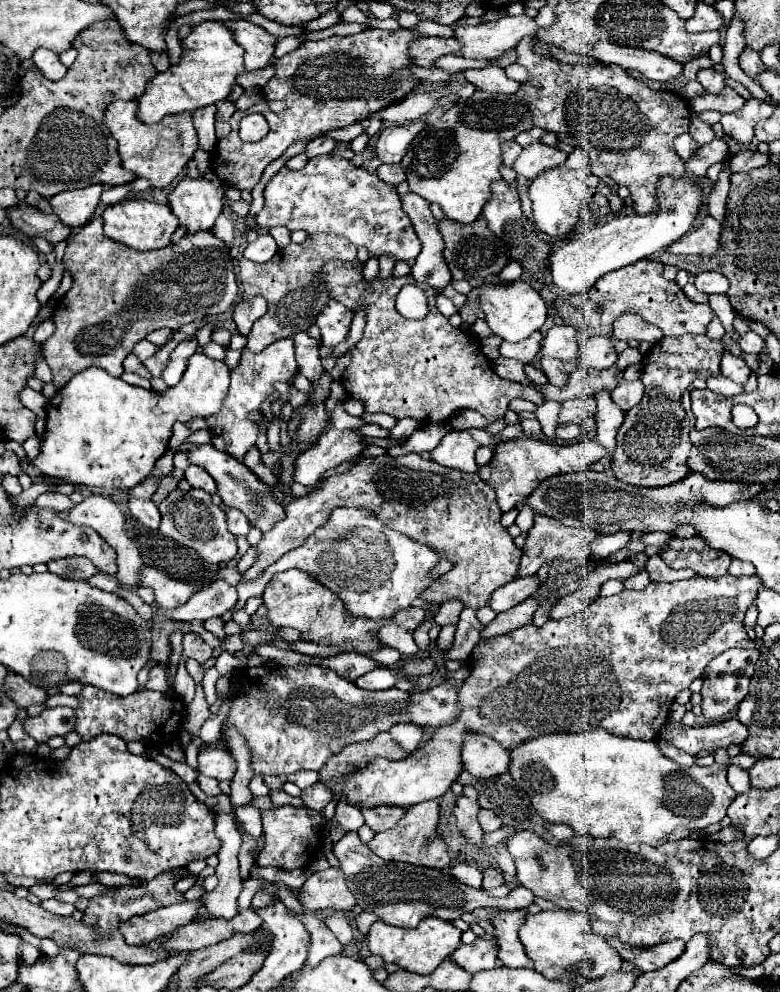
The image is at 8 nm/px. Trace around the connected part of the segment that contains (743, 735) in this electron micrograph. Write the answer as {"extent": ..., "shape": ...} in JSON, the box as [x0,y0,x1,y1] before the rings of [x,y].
{"extent":[658,718,748,756],"shape":[[[730,718],[720,724],[702,728],[688,728],[680,722],[668,722],[662,726],[658,738],[668,740],[678,750],[696,756],[698,752],[714,754],[718,748],[726,748],[730,744],[742,744],[748,738],[748,728],[738,718]]]}

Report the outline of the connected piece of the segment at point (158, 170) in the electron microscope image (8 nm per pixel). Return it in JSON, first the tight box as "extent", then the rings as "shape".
{"extent":[104,100,198,188],"shape":[[[114,100],[104,112],[104,124],[118,142],[122,168],[146,178],[152,188],[166,188],[182,172],[198,150],[198,134],[192,124],[192,114],[183,112],[165,116],[158,124],[142,124],[136,118],[136,102]]]}

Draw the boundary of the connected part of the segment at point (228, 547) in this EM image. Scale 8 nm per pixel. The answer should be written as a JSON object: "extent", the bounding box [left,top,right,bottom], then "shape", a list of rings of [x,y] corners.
{"extent":[160,490,236,564],"shape":[[[174,490],[160,504],[160,512],[162,512],[160,532],[164,536],[180,542],[182,546],[194,550],[198,554],[198,558],[202,558],[210,564],[222,564],[222,562],[230,562],[236,556],[236,538],[230,536],[230,532],[226,528],[226,514],[224,514],[224,510],[220,510],[218,506],[212,504],[210,494],[206,494],[202,490],[190,490],[190,492]]]}

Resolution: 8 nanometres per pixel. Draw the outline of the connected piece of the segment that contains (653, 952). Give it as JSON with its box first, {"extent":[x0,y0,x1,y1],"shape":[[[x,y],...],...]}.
{"extent":[608,940,686,972],"shape":[[[608,940],[608,942],[620,952],[624,960],[632,962],[642,972],[664,968],[666,964],[676,960],[684,952],[684,946],[686,946],[684,940],[672,940],[672,942],[658,944],[654,948],[646,948],[646,952],[634,952],[632,948],[624,948],[622,944],[618,944],[618,940]]]}

